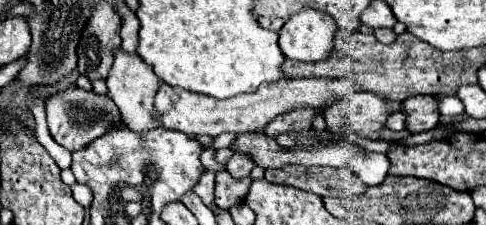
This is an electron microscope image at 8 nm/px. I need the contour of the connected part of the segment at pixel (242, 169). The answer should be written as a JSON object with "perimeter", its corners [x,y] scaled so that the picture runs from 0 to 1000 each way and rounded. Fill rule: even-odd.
{"perimeter":[[[481,684],[481,693],[469,711],[469,729],[465,729],[469,773],[473,773],[477,791],[486,791],[486,800],[514,782],[514,756],[519,756],[519,747],[523,747],[523,720],[519,720],[506,684]]]}

